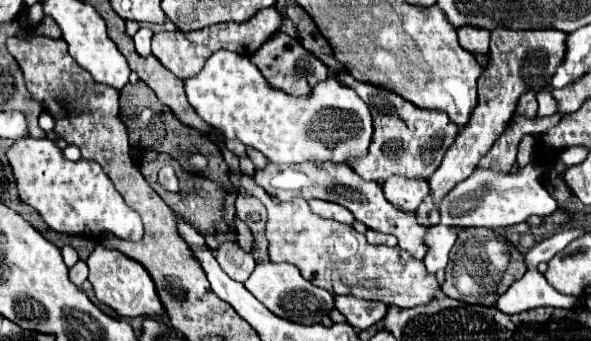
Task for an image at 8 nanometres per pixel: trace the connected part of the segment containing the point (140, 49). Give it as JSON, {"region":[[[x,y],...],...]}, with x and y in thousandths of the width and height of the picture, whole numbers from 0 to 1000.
{"region":[[[240,79],[230,103],[227,103],[227,126],[230,126],[230,155],[237,155],[240,167],[250,167],[254,150],[254,120],[257,120],[257,91],[250,79]]]}

